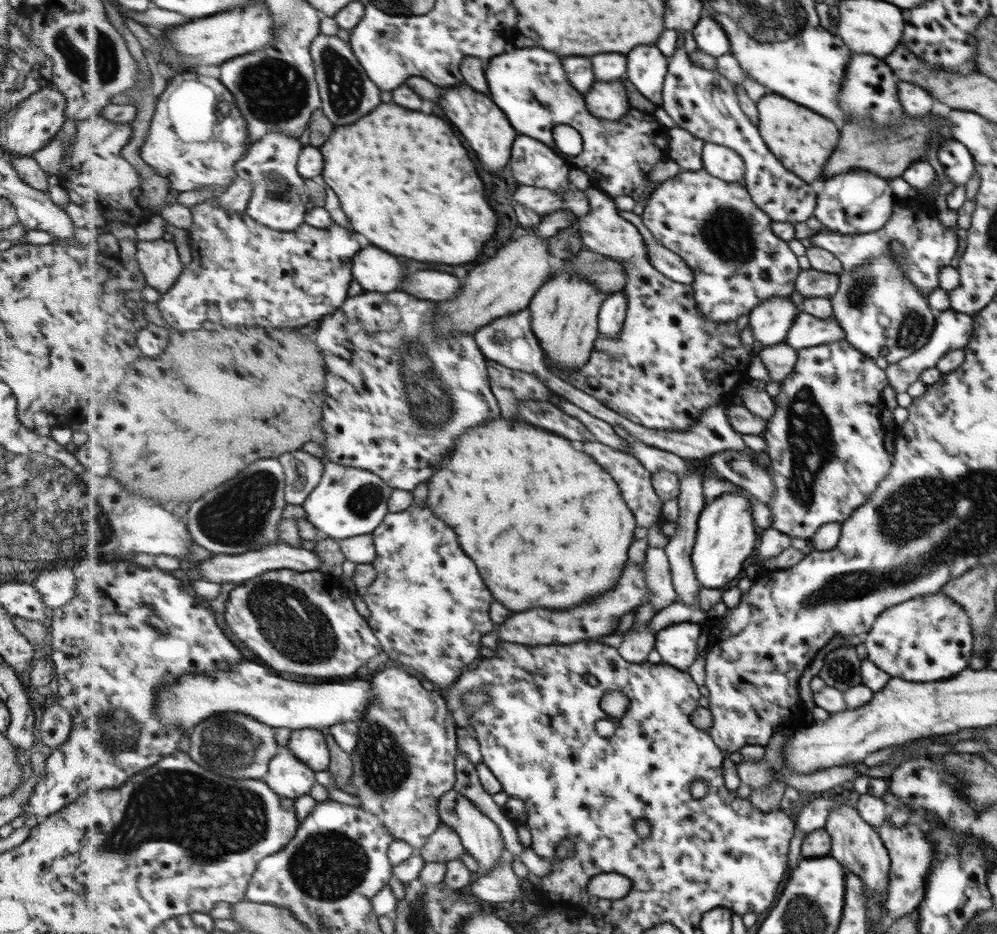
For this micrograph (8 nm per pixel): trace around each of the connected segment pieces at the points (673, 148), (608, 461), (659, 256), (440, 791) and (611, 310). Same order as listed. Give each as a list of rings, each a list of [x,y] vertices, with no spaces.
[[[675,125],[670,129],[670,156],[687,171],[704,168],[703,149],[706,141]]]
[[[581,442],[583,450],[587,450],[587,455],[591,455],[595,461],[601,464],[607,471],[613,475],[615,482],[618,482],[619,488],[622,490],[625,502],[634,511],[638,526],[649,528],[655,523],[661,522],[661,508],[663,508],[664,500],[658,495],[654,488],[653,473],[634,455],[626,453],[622,450],[615,450],[614,447],[607,446],[602,442]]]
[[[617,212],[619,212],[621,218],[625,218],[625,220],[629,220],[631,224],[637,226],[637,230],[641,232],[641,236],[645,240],[647,257],[653,263],[653,266],[658,267],[671,280],[693,286],[696,278],[691,267],[684,261],[683,257],[663,246],[661,241],[653,236],[653,233],[643,224],[642,217],[636,216],[632,212]]]
[[[387,668],[370,681],[375,687],[375,694],[367,709],[368,713],[358,723],[362,741],[351,754],[354,764],[351,781],[356,789],[355,796],[360,801],[359,806],[377,814],[385,822],[395,839],[405,840],[419,850],[443,824],[438,805],[442,797],[456,785],[459,727],[444,696],[438,691],[425,690],[421,686],[422,677],[407,668]]]
[[[625,292],[605,295],[598,319],[601,335],[610,339],[620,337],[627,316],[627,306],[629,302],[625,298]]]

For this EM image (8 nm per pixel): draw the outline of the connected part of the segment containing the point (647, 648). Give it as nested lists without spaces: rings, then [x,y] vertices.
[[[651,622],[638,629],[631,628],[621,636],[621,643],[617,652],[621,658],[627,659],[631,664],[645,664],[649,660],[651,651],[656,648],[656,632]]]

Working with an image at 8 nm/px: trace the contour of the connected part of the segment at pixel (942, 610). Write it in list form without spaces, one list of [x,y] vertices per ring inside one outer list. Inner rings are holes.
[[[941,592],[915,597],[886,609],[865,633],[867,660],[889,677],[910,682],[932,682],[951,678],[968,667],[972,655],[969,617]]]

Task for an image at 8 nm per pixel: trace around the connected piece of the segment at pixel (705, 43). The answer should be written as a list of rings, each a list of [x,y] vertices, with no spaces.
[[[712,16],[702,17],[693,30],[697,48],[713,56],[725,56],[732,52],[729,34],[723,30],[722,23]]]

